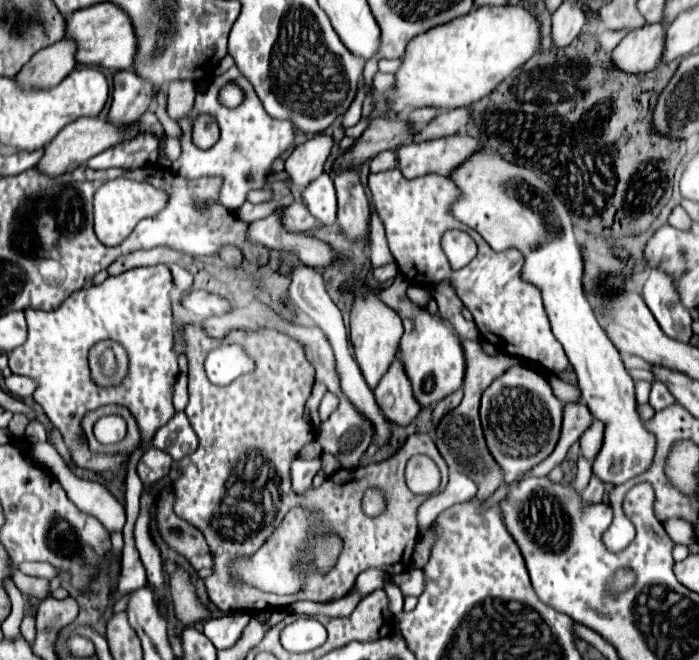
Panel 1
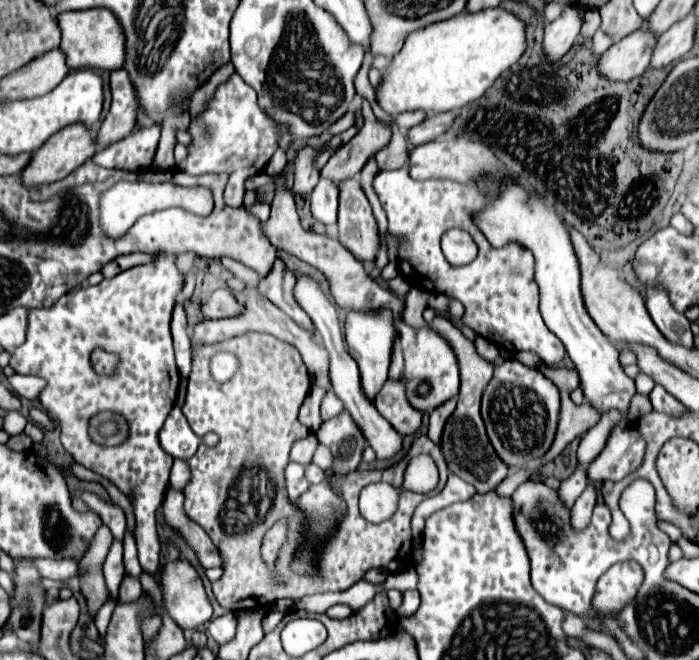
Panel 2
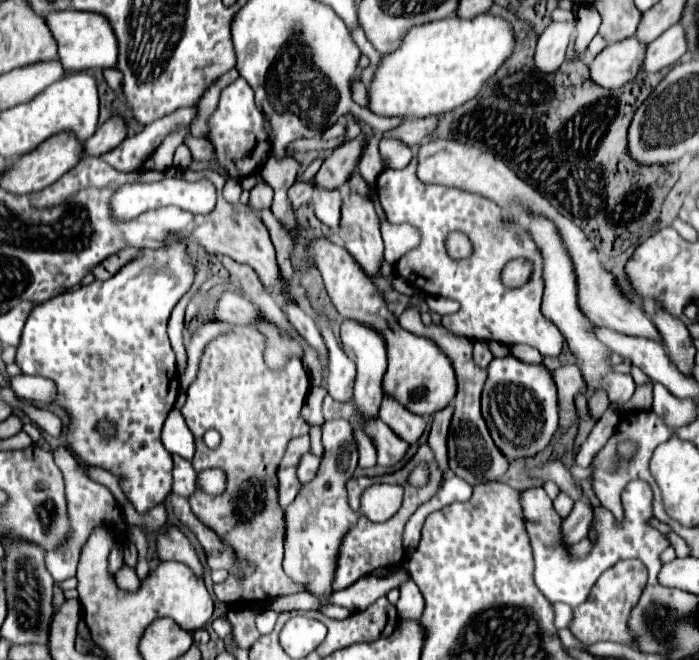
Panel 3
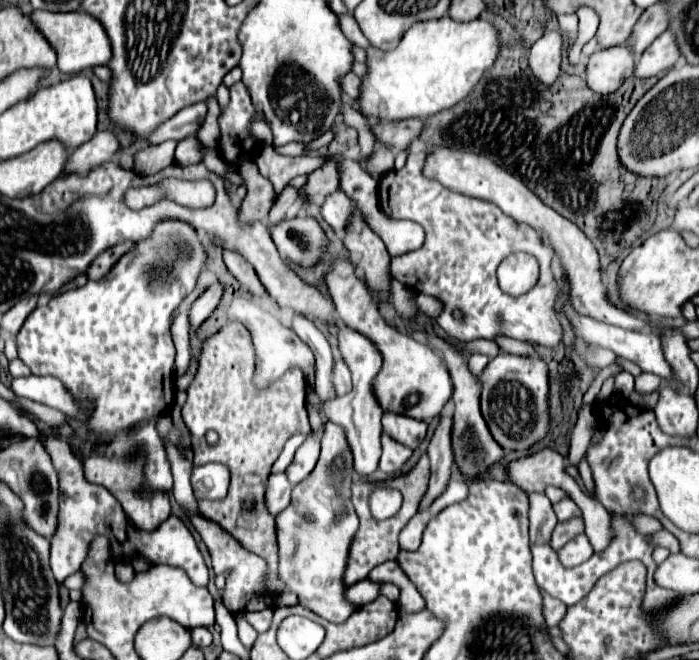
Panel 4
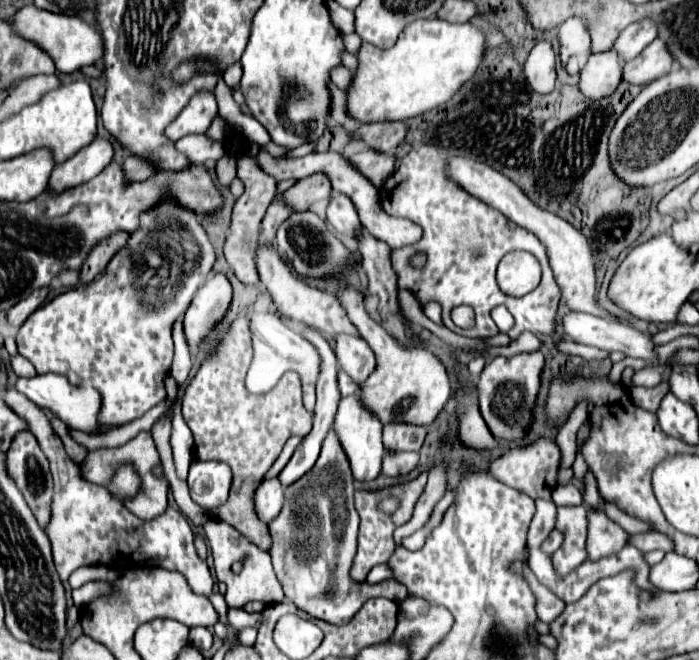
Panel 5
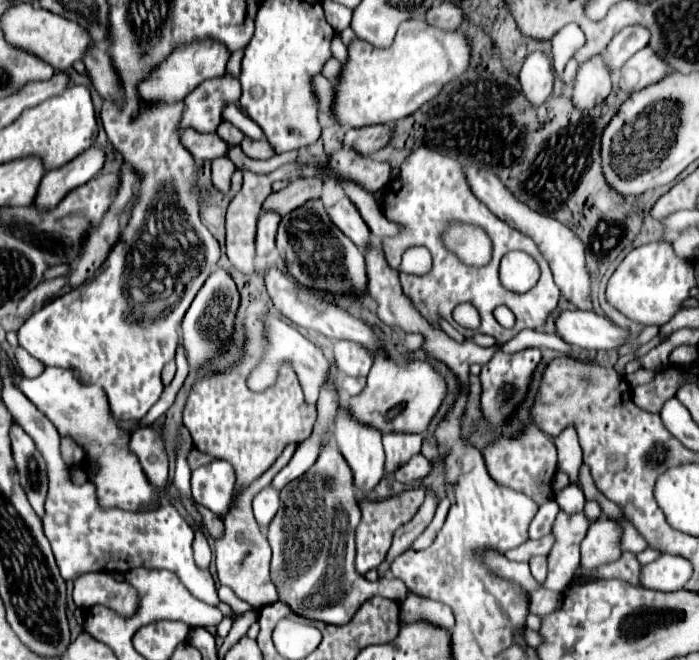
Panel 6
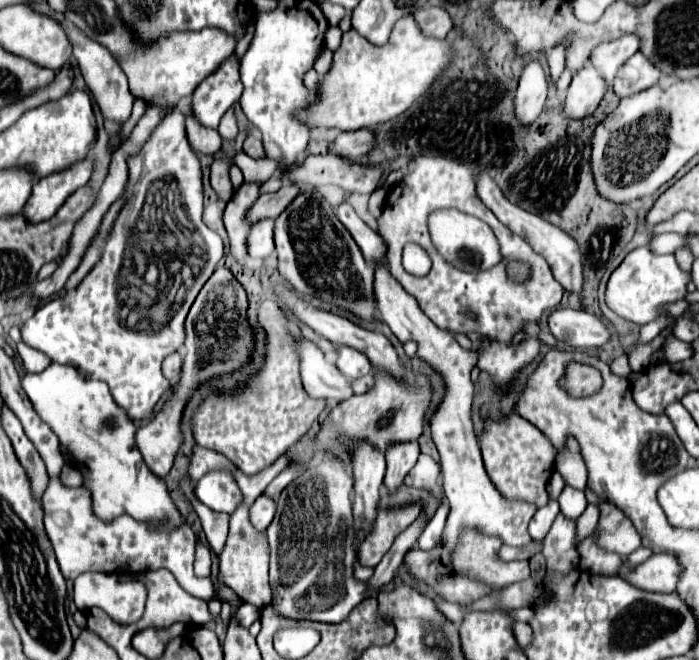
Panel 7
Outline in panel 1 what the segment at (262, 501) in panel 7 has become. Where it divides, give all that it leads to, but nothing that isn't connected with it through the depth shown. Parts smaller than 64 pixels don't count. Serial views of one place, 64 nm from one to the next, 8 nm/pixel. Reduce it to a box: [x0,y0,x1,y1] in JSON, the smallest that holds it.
[290,458,322,494]

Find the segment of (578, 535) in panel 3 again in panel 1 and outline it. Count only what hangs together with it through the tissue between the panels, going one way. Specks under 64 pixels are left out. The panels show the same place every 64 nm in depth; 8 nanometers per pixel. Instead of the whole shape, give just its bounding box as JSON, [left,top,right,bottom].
[582,476,604,504]

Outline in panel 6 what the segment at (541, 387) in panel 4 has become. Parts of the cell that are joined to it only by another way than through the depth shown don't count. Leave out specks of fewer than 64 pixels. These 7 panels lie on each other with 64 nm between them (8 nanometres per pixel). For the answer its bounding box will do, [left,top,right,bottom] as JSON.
[480,348,542,426]

